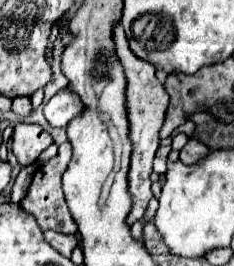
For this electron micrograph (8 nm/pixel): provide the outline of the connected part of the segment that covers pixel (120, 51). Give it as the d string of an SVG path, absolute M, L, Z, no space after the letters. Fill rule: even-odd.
M118 24L114 30L114 44L116 44L116 54L124 66L126 72L126 80L128 80L128 88L126 88L126 106L128 106L128 122L130 122L130 140L134 144L134 152L132 152L132 162L130 162L130 174L128 174L128 188L134 200L132 212L128 216L128 224L142 220L144 212L148 208L148 202L152 198L152 190L150 190L150 174L152 174L152 160L156 156L158 150L158 142L160 142L160 128L164 124L164 116L166 116L166 108L168 108L168 96L164 86L156 80L154 76L154 66L150 62L144 62L140 58L136 58L126 42L124 30Z

